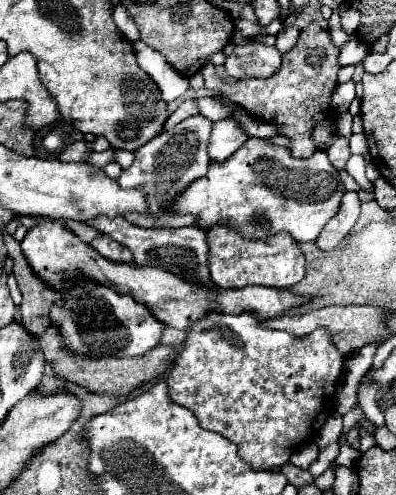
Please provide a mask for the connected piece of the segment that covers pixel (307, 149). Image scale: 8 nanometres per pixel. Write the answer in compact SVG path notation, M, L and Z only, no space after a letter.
M313 22L301 30L295 48L283 54L281 68L265 80L251 78L225 84L215 74L215 66L211 62L207 62L205 68L201 68L201 74L209 90L243 106L257 120L275 126L279 136L289 138L291 140L289 150L293 158L311 158L317 152L315 142L311 140L315 126L323 120L335 118L335 112L331 110L331 94L335 92L337 86L337 72L339 72L337 58L339 58L339 48L333 44L329 32L323 30L317 22Z

